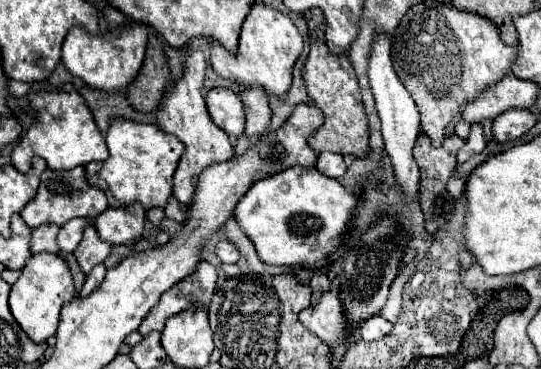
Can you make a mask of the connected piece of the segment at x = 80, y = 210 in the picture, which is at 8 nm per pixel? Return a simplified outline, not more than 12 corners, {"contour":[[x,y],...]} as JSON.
{"contour":[[81,166],[45,168],[23,208],[29,228],[93,220],[105,192],[87,184]]}

